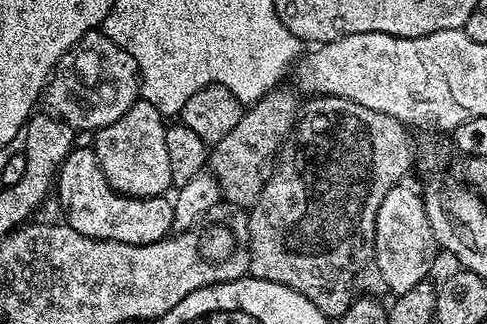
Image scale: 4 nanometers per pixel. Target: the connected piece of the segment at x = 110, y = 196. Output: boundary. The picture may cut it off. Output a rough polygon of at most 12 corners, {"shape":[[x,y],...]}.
{"shape":[[78,145],[55,179],[64,221],[123,244],[173,229],[168,197],[111,188],[96,152]]}

